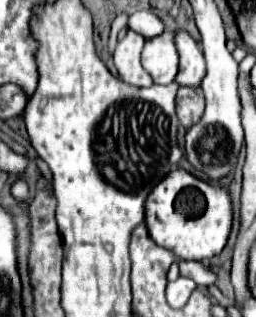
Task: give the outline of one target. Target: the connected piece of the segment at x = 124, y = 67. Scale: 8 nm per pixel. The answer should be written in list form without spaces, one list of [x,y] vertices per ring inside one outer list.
[[[127,29],[127,35],[123,41],[119,41],[113,57],[115,57],[115,67],[119,71],[119,77],[129,83],[129,85],[137,85],[137,87],[151,87],[153,79],[151,75],[141,67],[141,49],[143,49],[145,39]]]

